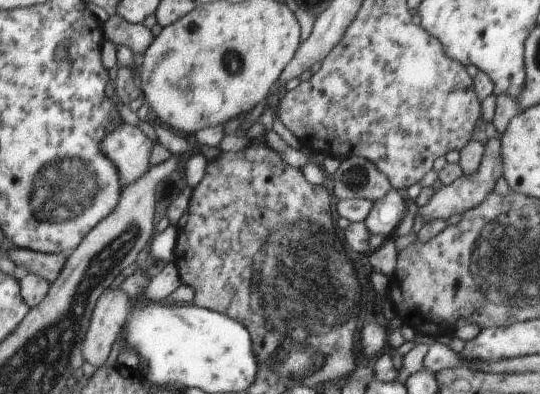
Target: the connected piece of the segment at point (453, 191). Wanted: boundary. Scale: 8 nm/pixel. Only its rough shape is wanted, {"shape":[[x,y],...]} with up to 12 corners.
{"shape":[[500,140],[481,166],[431,192],[417,210],[425,222],[476,209],[503,176]]}

